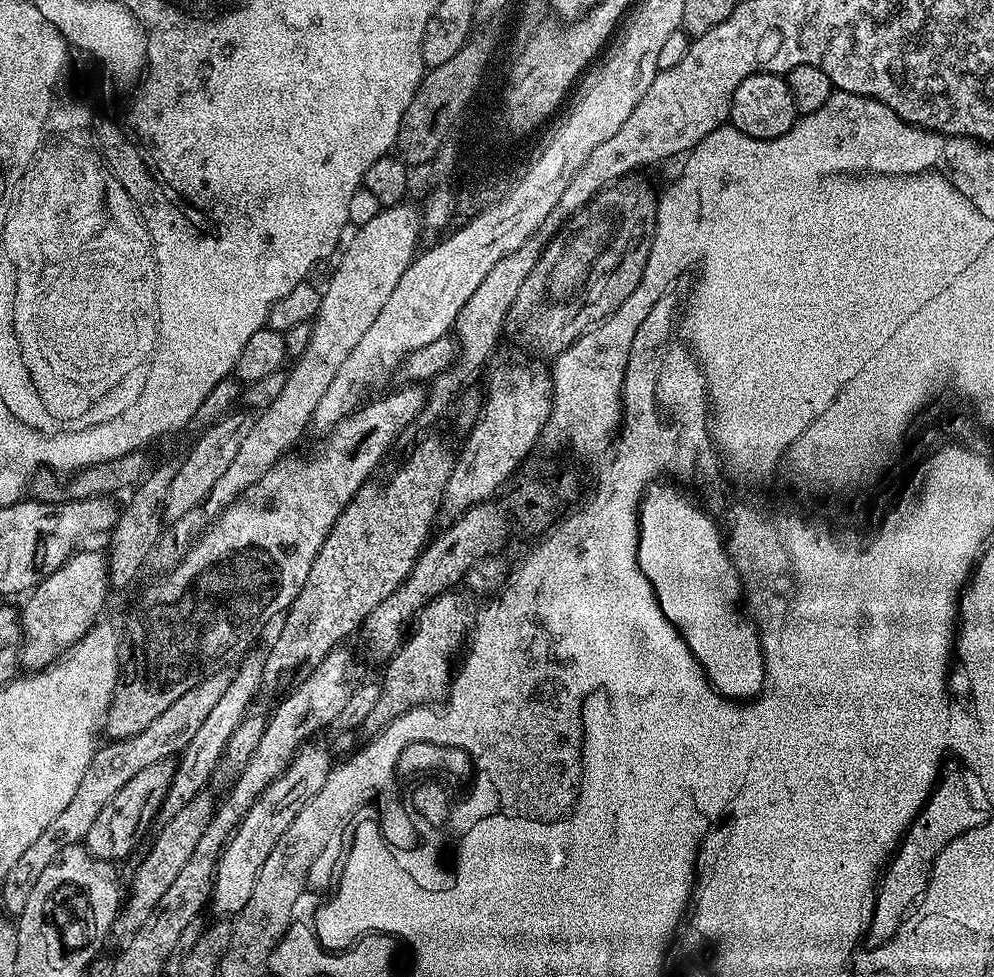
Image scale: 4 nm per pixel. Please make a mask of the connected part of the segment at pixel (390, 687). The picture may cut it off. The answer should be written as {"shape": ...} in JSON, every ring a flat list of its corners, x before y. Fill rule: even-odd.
{"shape":[[455,591,443,592,430,602,426,602,426,606,416,615,410,631,405,635,404,643,400,645,392,659,387,661,385,668,388,669,384,672,378,703,374,706,374,710,370,710,366,722,362,726,363,731,368,731,368,734,381,732,391,720,406,714,412,708,432,706,435,705,435,700,443,701,447,697,454,675,454,668,448,665,448,656,454,655,459,650,460,643,462,643,462,648,465,643,464,635,468,632,468,616,464,613,463,602,456,595]]}

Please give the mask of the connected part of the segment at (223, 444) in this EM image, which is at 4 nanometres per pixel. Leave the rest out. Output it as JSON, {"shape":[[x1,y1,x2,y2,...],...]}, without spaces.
{"shape":[[241,411,230,412,209,428,205,428,199,433,200,441,192,449,187,449,185,464,182,466,182,470,175,475,174,482,170,482,170,494,164,500,165,521,175,522,186,514,197,511,208,499,210,490,214,490,214,483,218,482,223,474,226,474,227,467,234,462,243,439,253,429,255,417,247,411]]}

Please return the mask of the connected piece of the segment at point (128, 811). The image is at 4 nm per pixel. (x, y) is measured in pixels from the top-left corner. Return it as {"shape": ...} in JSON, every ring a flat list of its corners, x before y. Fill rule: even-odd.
{"shape":[[171,759,154,762,154,766,146,766,146,770,134,774,134,778,130,778,130,782,126,782,126,786,122,786,122,790,118,790,118,794,114,794,114,798,110,798,102,810,98,810,98,818,94,818,82,841,94,859,117,862,126,859,135,850,140,828,157,819,160,804,168,793,175,773,176,764]]}

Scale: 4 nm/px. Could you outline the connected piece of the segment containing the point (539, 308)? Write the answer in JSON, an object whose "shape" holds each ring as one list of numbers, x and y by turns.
{"shape":[[625,178,605,188,571,217,563,230,547,241,534,270,530,270,526,282,522,282,522,290,518,290,518,298,508,312,507,335,512,335,521,349,530,349,544,358,555,358,589,328,595,328,607,320,640,285,644,263,648,261,650,241,656,229,658,196,636,179]]}

